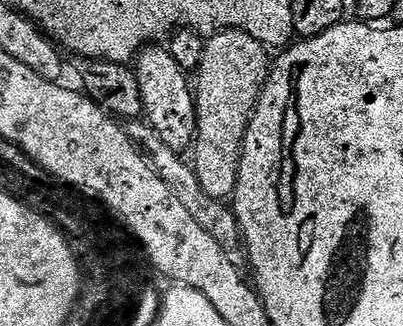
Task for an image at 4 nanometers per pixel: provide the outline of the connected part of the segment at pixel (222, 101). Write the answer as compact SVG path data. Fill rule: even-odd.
M220 30L215 33L214 39L220 44L240 44L241 52L237 56L204 54L199 57L195 69L196 80L194 76L196 135L190 152L190 164L195 169L196 180L201 184L202 190L213 199L223 201L226 196L233 195L240 137L248 120L250 122L250 113L257 105L257 96L270 64L264 58L265 45L257 42L248 32Z

